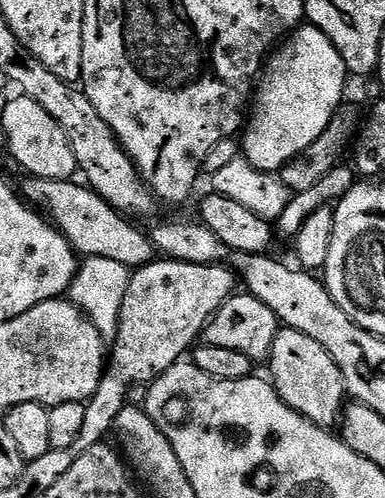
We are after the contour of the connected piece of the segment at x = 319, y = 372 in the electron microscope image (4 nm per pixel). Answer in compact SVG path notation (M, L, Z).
M279 327L278 337L268 357L269 364L273 386L284 403L292 406L292 410L327 430L339 423L348 396L346 383L336 362L328 350L316 342L316 338L308 338L308 334L295 328Z

